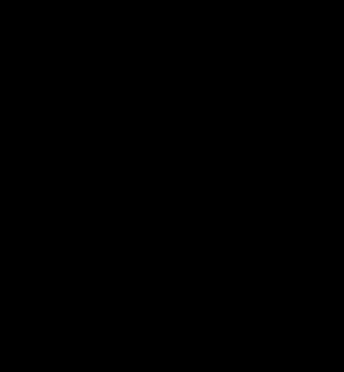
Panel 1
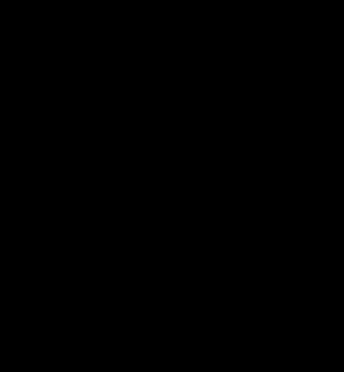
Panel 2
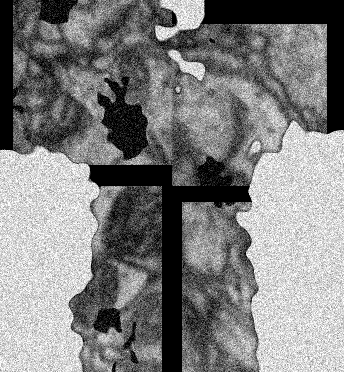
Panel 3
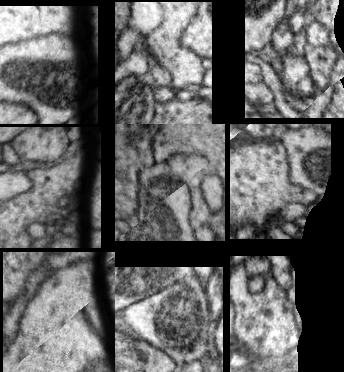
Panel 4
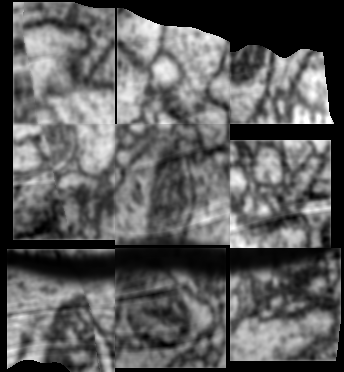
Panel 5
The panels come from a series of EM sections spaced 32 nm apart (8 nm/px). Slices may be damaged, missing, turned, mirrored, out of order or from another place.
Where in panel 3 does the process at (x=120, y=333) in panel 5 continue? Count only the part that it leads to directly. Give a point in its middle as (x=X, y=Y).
(x=147, y=328)

